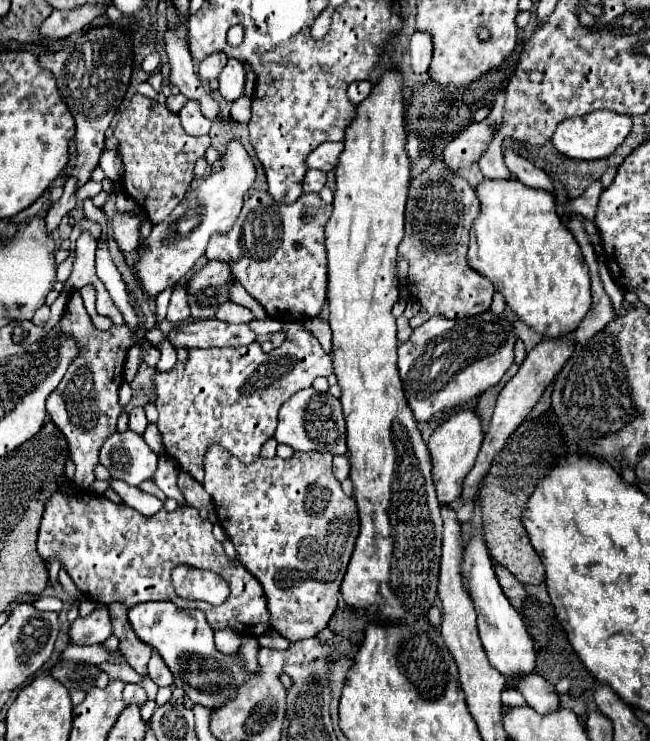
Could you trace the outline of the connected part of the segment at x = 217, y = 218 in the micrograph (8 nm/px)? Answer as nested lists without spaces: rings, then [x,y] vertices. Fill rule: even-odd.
[[[232,138],[226,142],[226,150],[220,152],[218,162],[222,164],[222,168],[218,172],[210,170],[206,178],[194,176],[184,200],[172,210],[170,218],[160,224],[154,224],[148,240],[140,240],[140,244],[148,242],[150,250],[140,258],[136,272],[142,280],[142,288],[150,296],[156,296],[164,288],[174,286],[176,282],[186,278],[194,264],[204,256],[210,238],[218,232],[228,232],[240,216],[242,198],[256,184],[256,166],[250,154],[244,150],[240,138]]]

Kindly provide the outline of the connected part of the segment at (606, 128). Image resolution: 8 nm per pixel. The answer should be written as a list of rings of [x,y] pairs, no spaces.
[[[590,112],[586,116],[568,118],[568,120],[560,122],[552,136],[552,144],[556,146],[558,152],[562,152],[568,158],[598,160],[598,158],[610,156],[624,142],[630,128],[632,128],[630,116],[622,116],[616,112]]]

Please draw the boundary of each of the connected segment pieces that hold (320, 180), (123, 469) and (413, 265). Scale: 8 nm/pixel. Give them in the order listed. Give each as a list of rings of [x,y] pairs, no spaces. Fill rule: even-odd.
[[[308,170],[304,180],[302,180],[302,192],[310,194],[310,192],[320,192],[326,184],[326,174],[320,170]]]
[[[126,430],[124,434],[114,432],[100,450],[100,464],[108,468],[112,478],[124,480],[130,486],[140,486],[152,480],[158,456],[146,446],[144,438]]]
[[[432,162],[426,172],[412,180],[406,204],[406,234],[398,246],[398,256],[410,264],[408,290],[420,302],[420,312],[410,320],[410,326],[422,326],[432,316],[470,318],[490,308],[492,282],[476,274],[466,262],[468,234],[478,214],[480,200],[474,188],[464,178],[448,174],[442,162]]]

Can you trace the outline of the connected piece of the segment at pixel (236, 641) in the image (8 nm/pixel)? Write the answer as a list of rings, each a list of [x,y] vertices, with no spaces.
[[[224,628],[224,630],[216,632],[216,648],[224,654],[236,654],[236,650],[240,648],[240,640],[242,640],[242,636],[236,634],[234,630]]]

